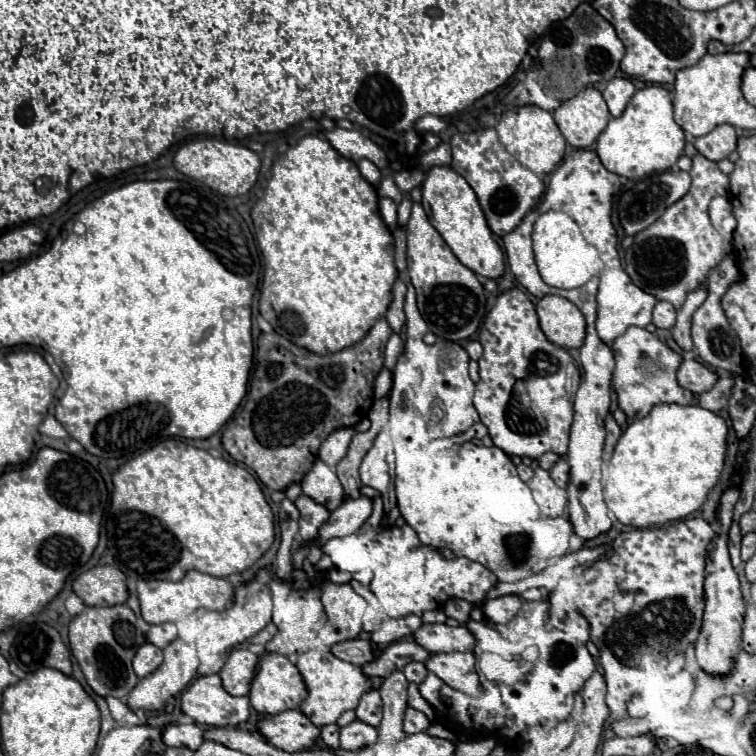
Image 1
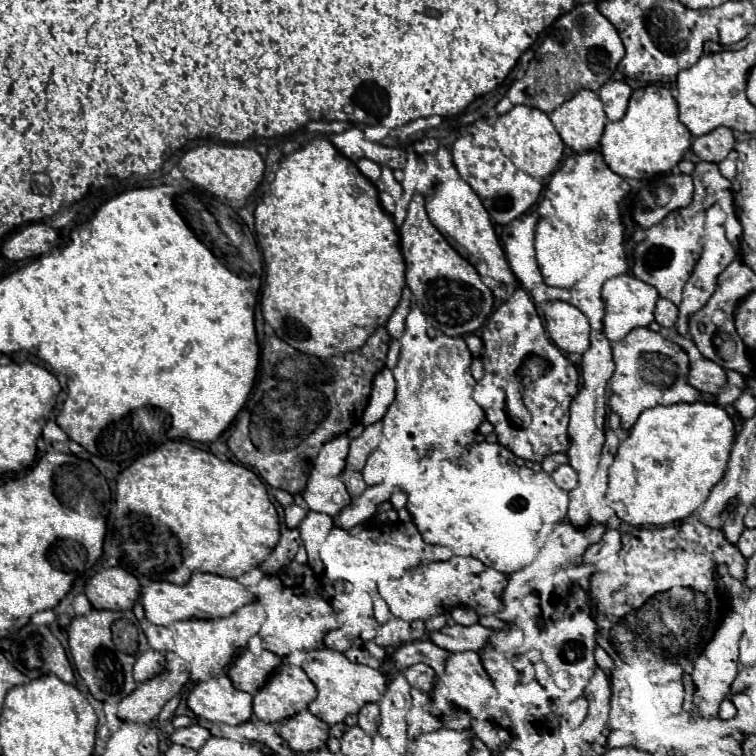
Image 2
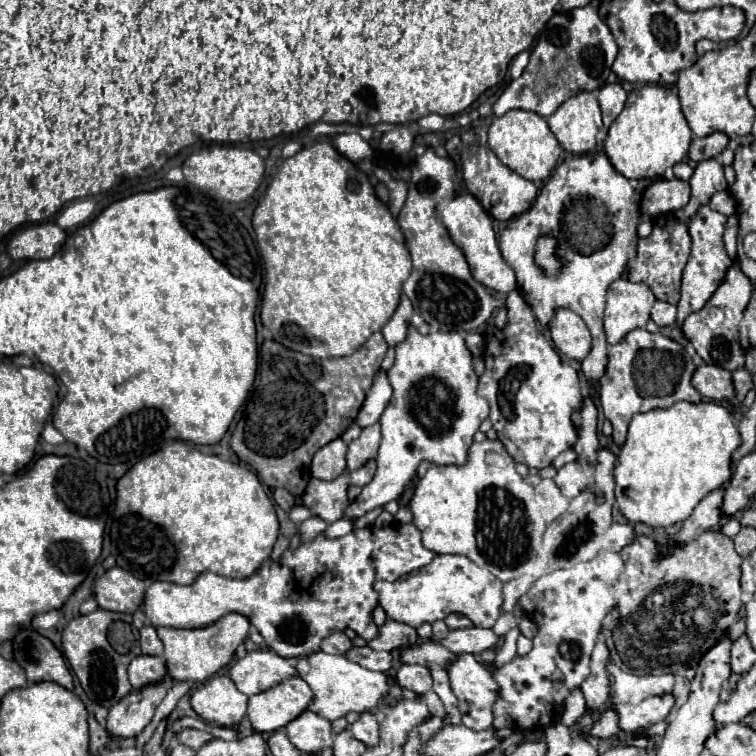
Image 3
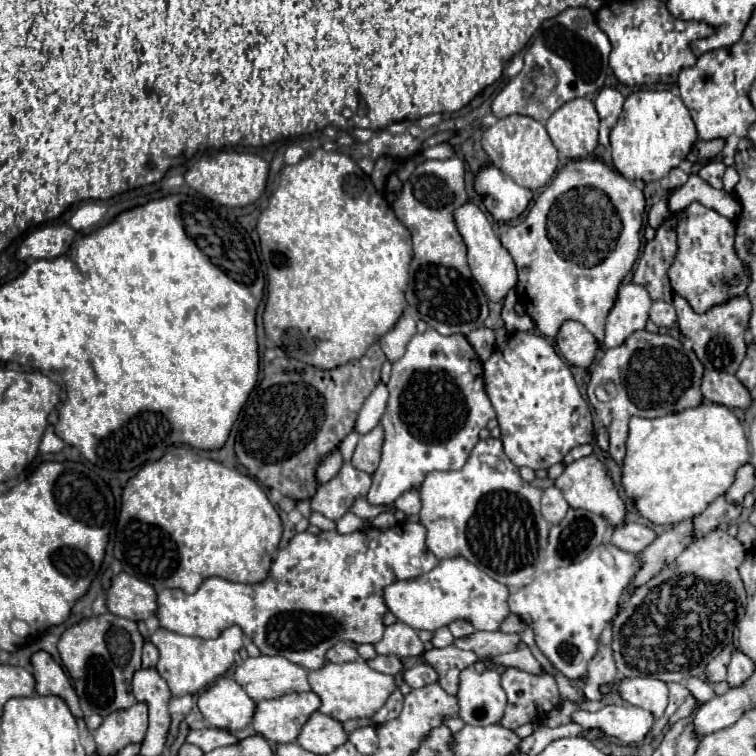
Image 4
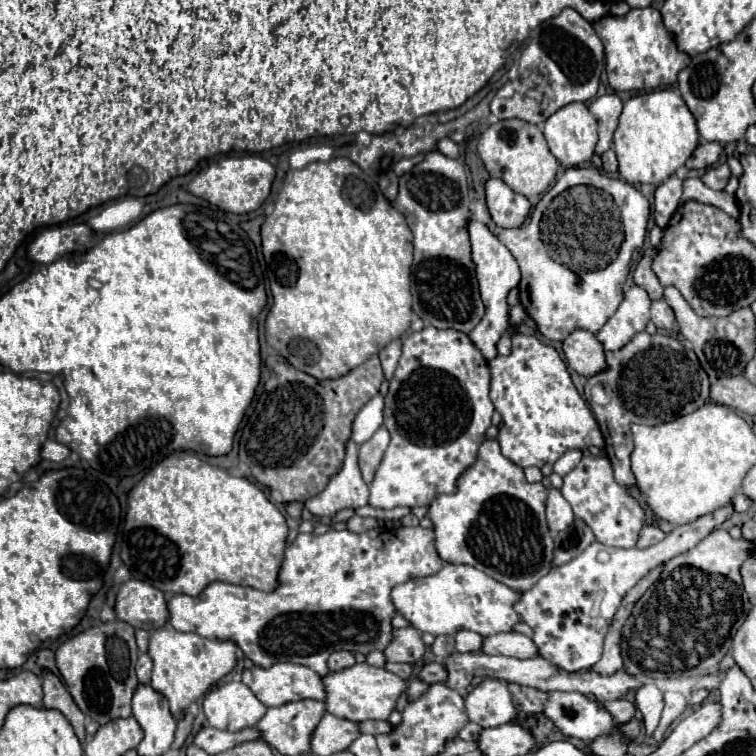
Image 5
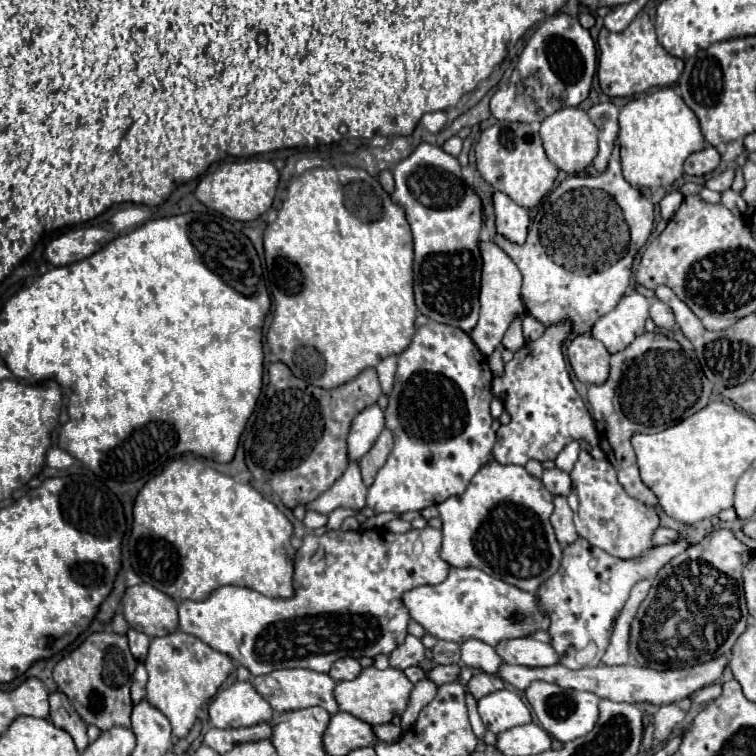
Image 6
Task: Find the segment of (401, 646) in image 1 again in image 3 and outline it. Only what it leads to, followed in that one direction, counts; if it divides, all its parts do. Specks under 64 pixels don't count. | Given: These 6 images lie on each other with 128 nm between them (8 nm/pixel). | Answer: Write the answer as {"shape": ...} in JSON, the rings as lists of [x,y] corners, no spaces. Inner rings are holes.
{"shape":[[[424,642],[406,648],[402,652],[402,660],[412,664],[422,664],[426,668],[446,670],[448,664],[454,660],[454,654],[448,648],[444,648],[440,642]]]}

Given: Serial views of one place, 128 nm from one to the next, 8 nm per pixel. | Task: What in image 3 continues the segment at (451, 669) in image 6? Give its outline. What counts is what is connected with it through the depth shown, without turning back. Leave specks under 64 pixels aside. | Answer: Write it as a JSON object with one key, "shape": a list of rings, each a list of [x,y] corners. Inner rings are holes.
{"shape":[[[402,664],[398,670],[398,684],[404,690],[414,692],[416,696],[424,696],[432,690],[432,678],[426,666],[420,664]]]}

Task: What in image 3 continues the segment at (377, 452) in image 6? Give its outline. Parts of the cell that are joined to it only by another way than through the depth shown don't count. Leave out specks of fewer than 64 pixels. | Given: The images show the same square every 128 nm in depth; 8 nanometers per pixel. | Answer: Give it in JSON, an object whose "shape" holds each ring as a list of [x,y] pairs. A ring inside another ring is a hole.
{"shape":[[[372,424],[368,428],[362,428],[362,434],[348,444],[348,454],[346,454],[348,470],[350,472],[358,470],[368,460],[372,460],[376,456],[378,442],[380,442],[380,424]]]}

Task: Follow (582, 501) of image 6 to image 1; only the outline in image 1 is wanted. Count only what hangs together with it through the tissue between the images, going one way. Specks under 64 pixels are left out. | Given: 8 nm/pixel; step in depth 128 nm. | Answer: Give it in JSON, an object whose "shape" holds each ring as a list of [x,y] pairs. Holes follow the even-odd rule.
{"shape":[[[560,458],[560,460],[552,466],[550,476],[552,476],[552,480],[554,480],[560,488],[566,488],[566,484],[568,484],[568,462],[566,462],[566,458]]]}

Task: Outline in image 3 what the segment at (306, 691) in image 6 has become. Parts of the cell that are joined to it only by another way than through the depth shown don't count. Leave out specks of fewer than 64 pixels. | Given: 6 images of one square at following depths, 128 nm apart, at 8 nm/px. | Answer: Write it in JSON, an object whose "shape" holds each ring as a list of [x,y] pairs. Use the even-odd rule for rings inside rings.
{"shape":[[[270,650],[248,652],[230,668],[230,678],[246,696],[264,692],[290,676],[296,676],[296,668],[290,664],[290,660],[280,658]]]}

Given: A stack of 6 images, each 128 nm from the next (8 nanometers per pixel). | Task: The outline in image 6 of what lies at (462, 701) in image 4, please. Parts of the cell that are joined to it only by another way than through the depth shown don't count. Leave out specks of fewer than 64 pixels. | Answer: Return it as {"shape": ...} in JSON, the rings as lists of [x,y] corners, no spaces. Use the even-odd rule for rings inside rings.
{"shape":[[[506,688],[482,696],[478,700],[478,712],[484,726],[494,734],[530,722],[530,710],[526,704],[516,692]]]}

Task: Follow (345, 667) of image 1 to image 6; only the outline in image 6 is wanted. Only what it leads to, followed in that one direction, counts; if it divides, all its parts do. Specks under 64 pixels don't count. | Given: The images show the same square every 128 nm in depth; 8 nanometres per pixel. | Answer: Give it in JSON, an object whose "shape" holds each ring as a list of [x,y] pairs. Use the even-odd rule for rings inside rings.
{"shape":[[[368,666],[354,680],[338,682],[334,688],[334,696],[342,712],[348,712],[368,724],[388,724],[396,714],[404,712],[410,690],[412,690],[412,682],[404,676],[402,670],[396,668],[378,670],[374,666]]]}

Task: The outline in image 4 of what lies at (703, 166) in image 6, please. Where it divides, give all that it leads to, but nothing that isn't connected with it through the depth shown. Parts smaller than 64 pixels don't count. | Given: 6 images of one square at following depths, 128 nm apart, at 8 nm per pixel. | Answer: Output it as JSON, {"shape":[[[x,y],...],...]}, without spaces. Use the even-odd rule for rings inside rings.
{"shape":[[[722,138],[708,140],[708,142],[698,140],[698,142],[692,146],[692,150],[690,150],[690,154],[688,154],[688,160],[690,160],[692,164],[694,164],[694,162],[712,160],[712,158],[716,158],[716,156],[720,154],[722,148],[724,148],[724,140],[722,140]]]}

